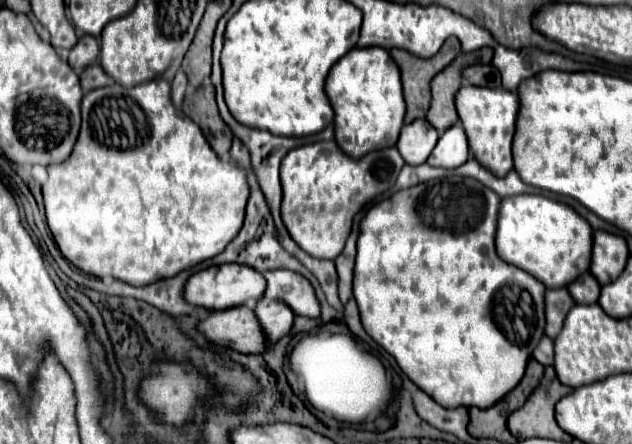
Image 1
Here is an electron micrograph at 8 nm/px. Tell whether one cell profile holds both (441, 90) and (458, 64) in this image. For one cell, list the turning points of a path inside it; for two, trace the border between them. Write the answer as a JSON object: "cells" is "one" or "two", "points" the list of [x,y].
{"cells":"one","points":[[448,77]]}

